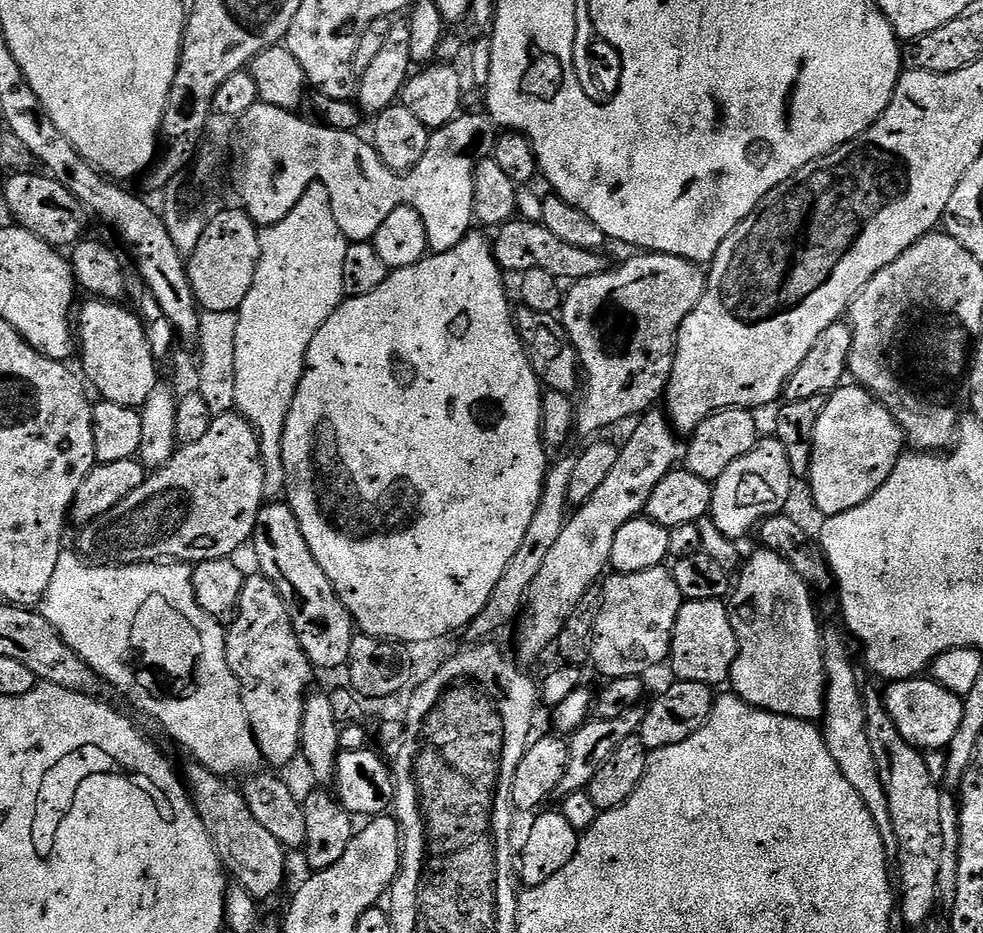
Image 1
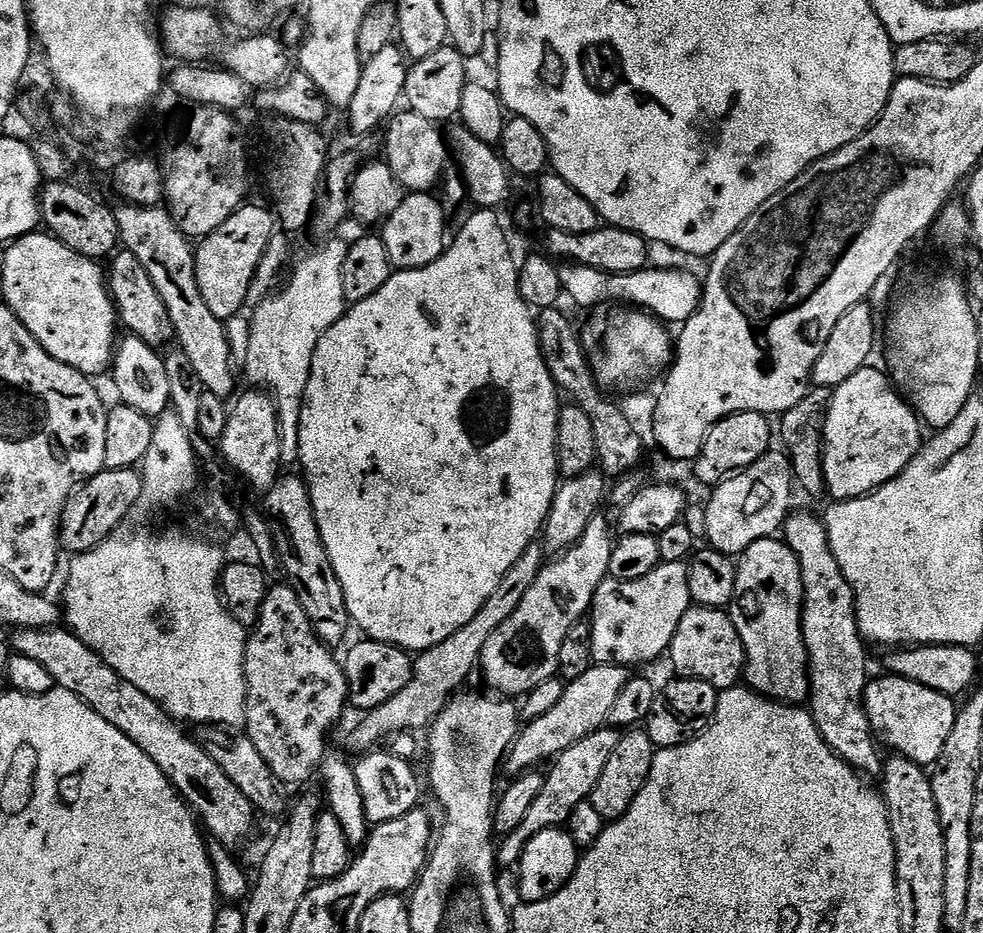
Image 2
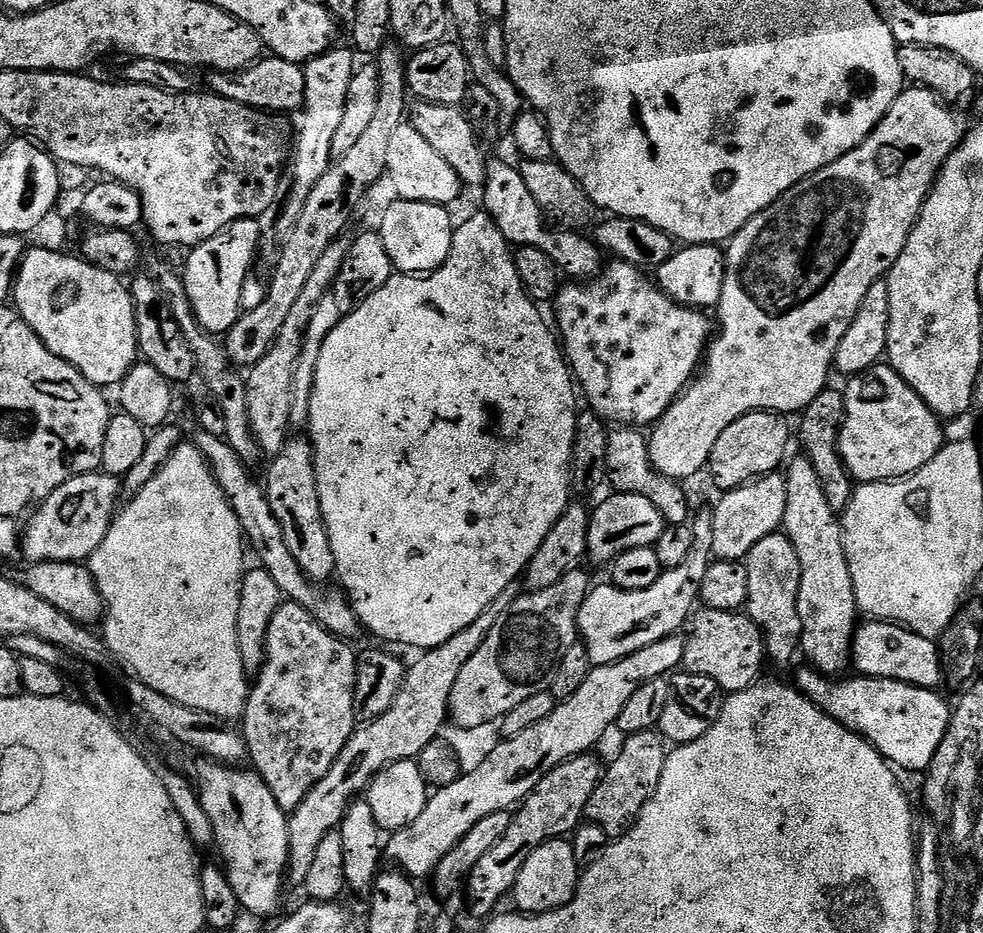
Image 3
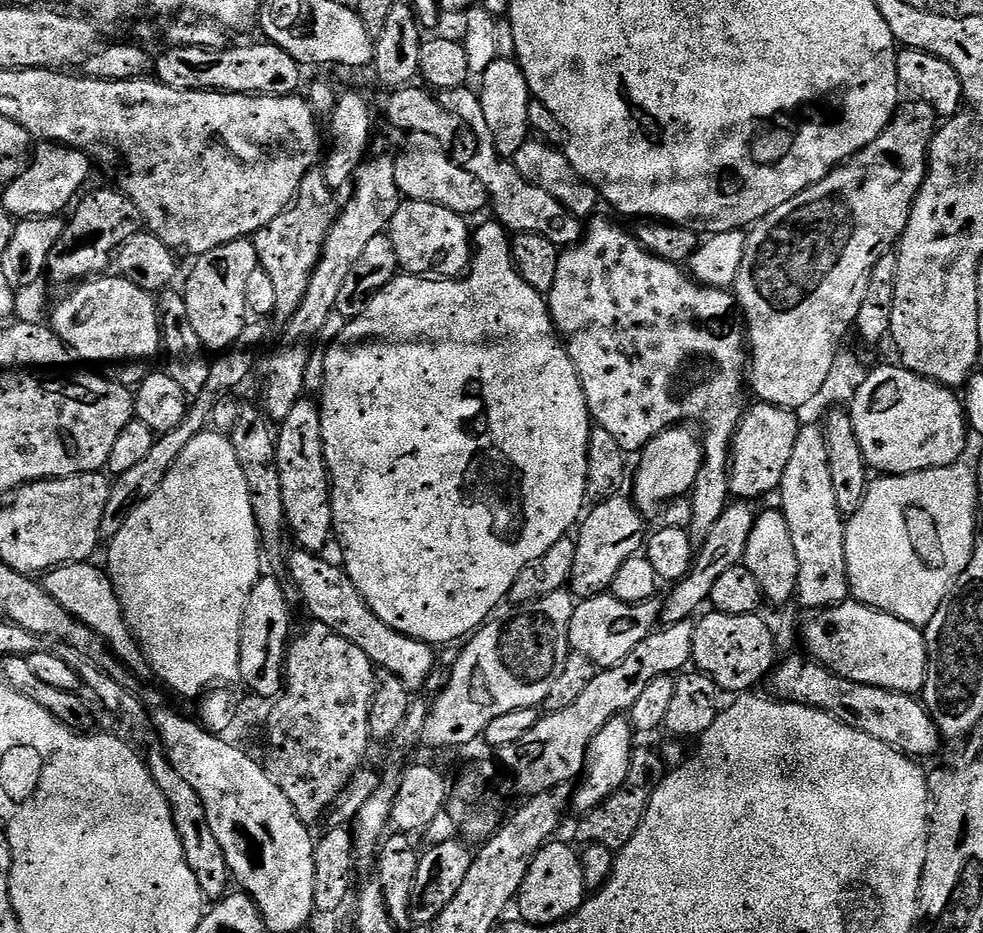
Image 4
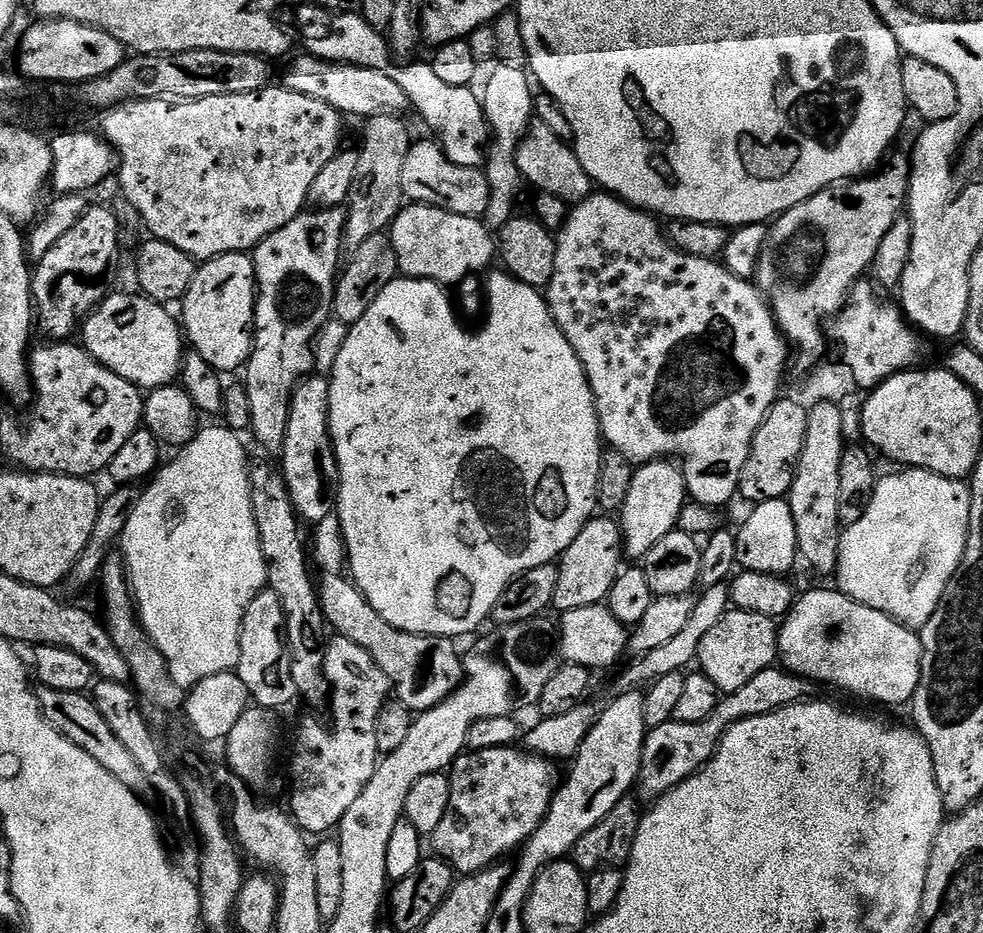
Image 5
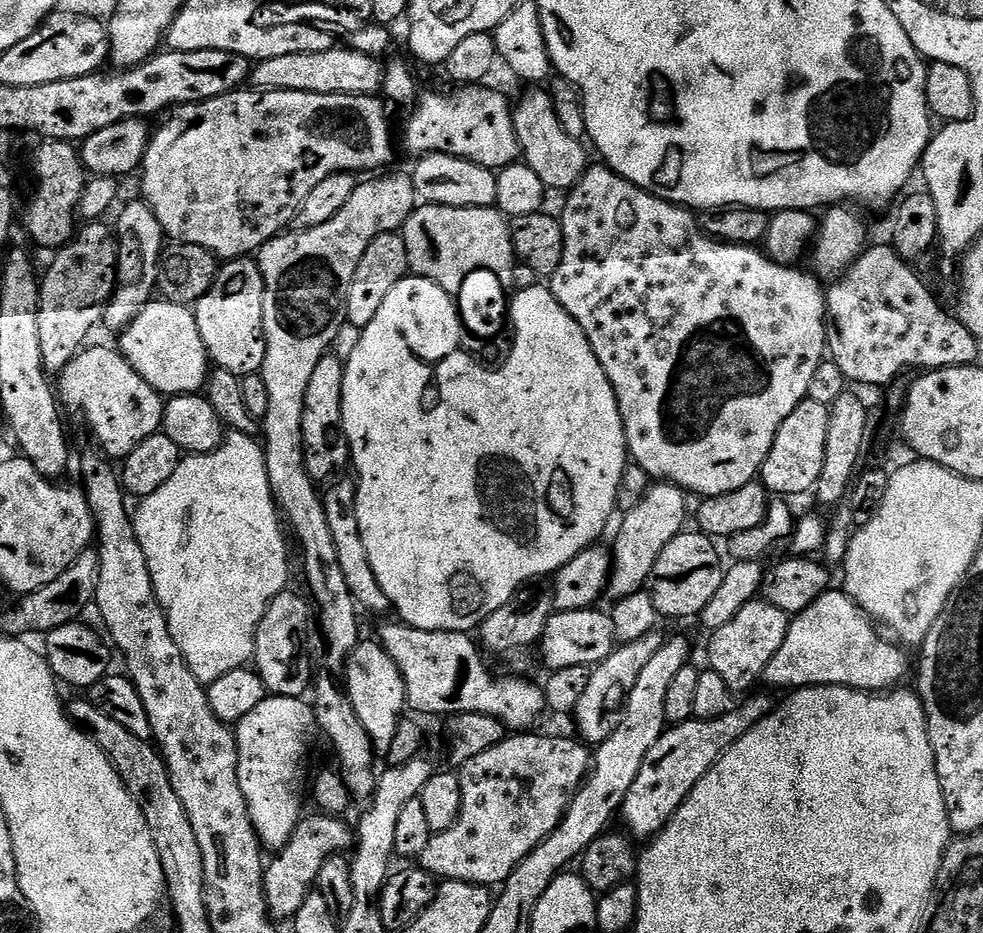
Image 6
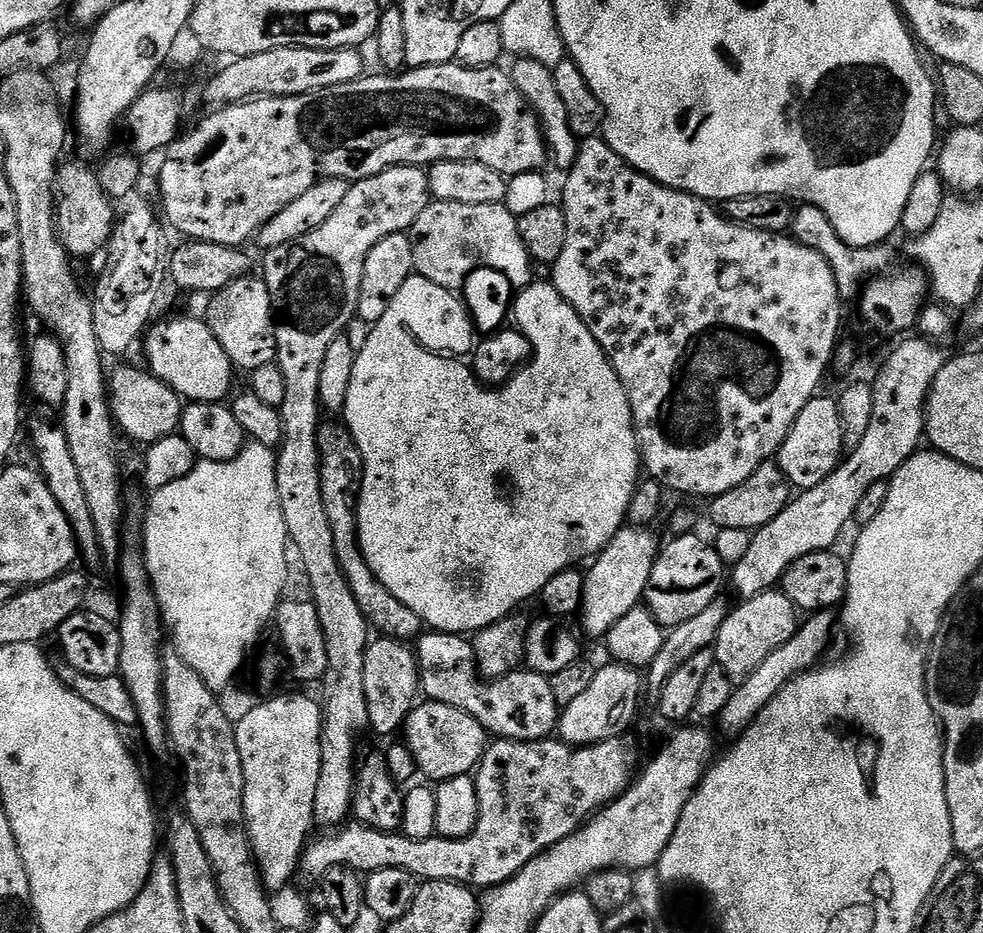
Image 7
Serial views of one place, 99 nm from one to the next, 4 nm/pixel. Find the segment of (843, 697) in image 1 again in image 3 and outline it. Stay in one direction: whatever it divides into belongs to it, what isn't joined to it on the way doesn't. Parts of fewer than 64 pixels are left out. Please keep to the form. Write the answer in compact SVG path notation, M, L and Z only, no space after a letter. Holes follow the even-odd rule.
M806 458L787 465L788 472L783 473L786 486L786 508L782 525L783 535L794 546L800 563L800 585L798 586L798 618L802 622L799 651L809 665L829 678L839 677L852 664L852 638L858 627L858 609L854 582L850 578L850 566L844 549L844 529L841 517L830 510L826 496L822 494L821 483L814 474L814 466Z

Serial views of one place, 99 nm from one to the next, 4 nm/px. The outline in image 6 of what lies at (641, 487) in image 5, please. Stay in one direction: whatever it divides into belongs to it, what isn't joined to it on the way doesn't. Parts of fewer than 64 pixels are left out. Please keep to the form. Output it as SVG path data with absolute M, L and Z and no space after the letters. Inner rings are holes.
M656 482L649 487L648 493L634 506L634 510L623 513L624 521L616 532L616 541L610 544L612 568L606 587L607 595L613 601L626 598L630 594L641 591L648 583L648 575L654 570L654 562L658 562L658 554L677 534L685 531L684 515L689 515L690 508L684 505L686 493L667 482Z

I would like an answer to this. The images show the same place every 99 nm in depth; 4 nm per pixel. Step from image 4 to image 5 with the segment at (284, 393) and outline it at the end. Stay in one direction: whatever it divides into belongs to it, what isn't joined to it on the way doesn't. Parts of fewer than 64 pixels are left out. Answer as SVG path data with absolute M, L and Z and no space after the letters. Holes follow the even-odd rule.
M396 114L369 116L364 128L364 145L358 148L358 175L347 209L348 221L344 224L344 248L354 250L374 234L384 232L405 207L406 197L402 190L402 166L406 154L410 154L414 143L408 124Z

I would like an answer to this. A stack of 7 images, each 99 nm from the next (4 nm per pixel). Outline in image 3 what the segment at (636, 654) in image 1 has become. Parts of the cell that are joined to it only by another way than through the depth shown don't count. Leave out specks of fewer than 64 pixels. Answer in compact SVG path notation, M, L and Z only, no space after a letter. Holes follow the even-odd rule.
M705 510L697 516L695 513L690 524L690 554L686 554L682 566L661 571L654 586L646 586L646 590L622 590L611 582L604 582L589 591L580 607L576 626L579 639L586 646L593 665L618 662L642 650L642 646L650 646L667 636L677 635L687 625L698 604L698 586L714 562L711 520L711 511Z

